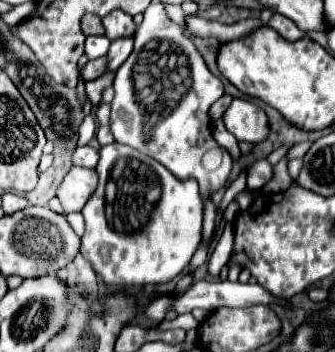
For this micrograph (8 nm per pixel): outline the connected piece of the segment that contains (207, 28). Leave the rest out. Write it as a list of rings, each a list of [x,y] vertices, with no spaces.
[[[187,17],[187,33],[199,35],[199,37],[215,37],[219,41],[233,41],[243,37],[245,33],[251,33],[253,29],[259,29],[263,21],[259,19],[245,19],[237,21],[235,25],[223,25],[219,21],[205,21],[199,17]]]

